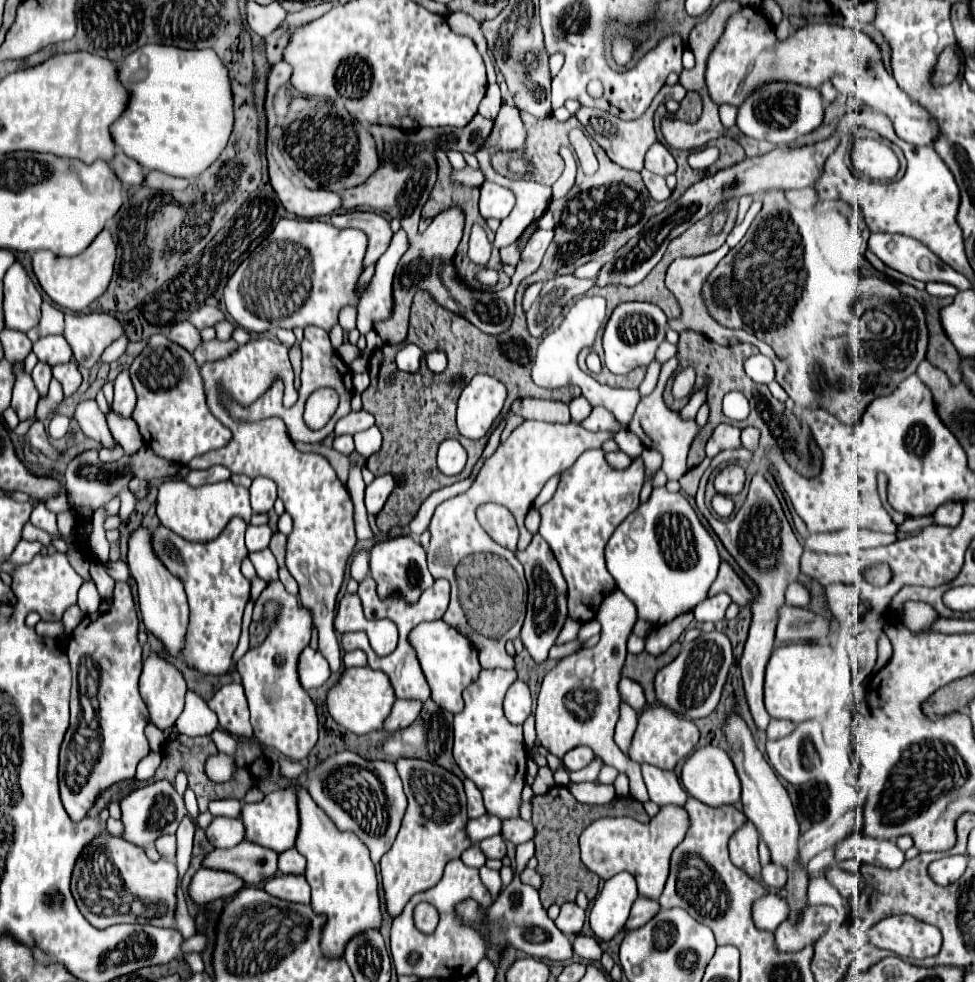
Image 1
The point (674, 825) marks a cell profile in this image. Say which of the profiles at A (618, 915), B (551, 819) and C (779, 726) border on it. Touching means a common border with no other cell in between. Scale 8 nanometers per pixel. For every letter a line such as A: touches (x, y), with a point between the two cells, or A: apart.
A: touches (631, 875)
B: touches (594, 820)
C: apart

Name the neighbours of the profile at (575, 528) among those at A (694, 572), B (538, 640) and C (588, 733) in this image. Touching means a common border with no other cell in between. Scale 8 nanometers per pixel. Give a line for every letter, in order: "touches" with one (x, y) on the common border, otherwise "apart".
A: touches (608, 542)
B: touches (560, 569)
C: touches (601, 602)

